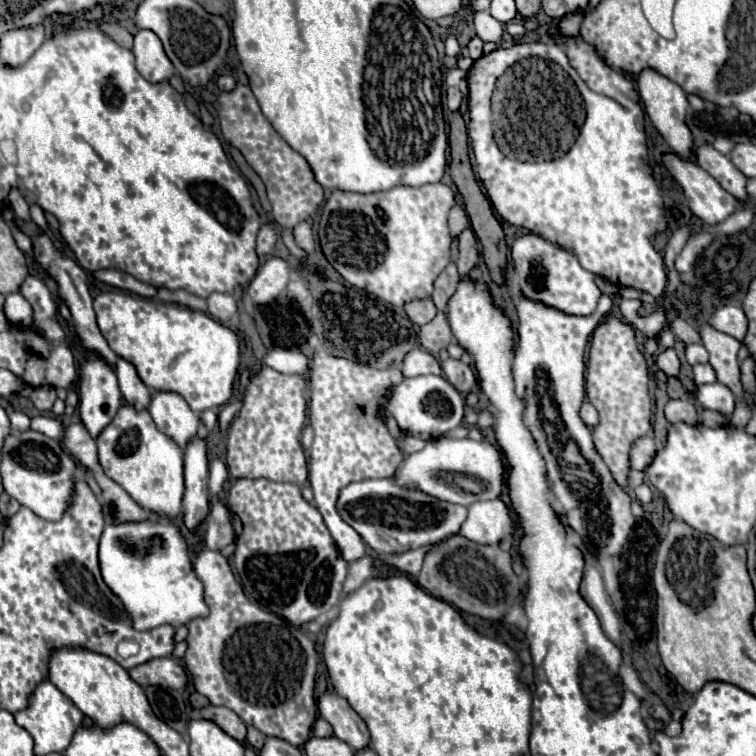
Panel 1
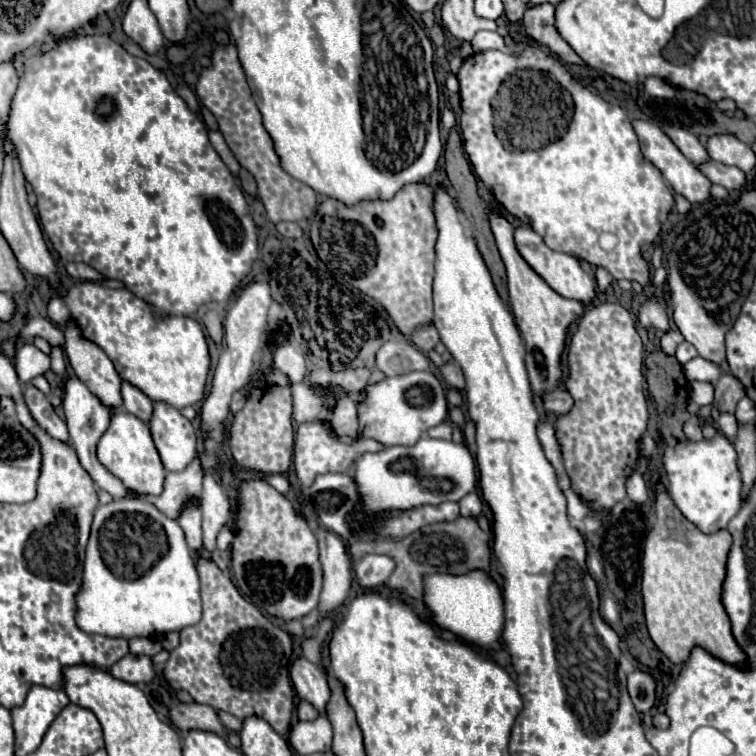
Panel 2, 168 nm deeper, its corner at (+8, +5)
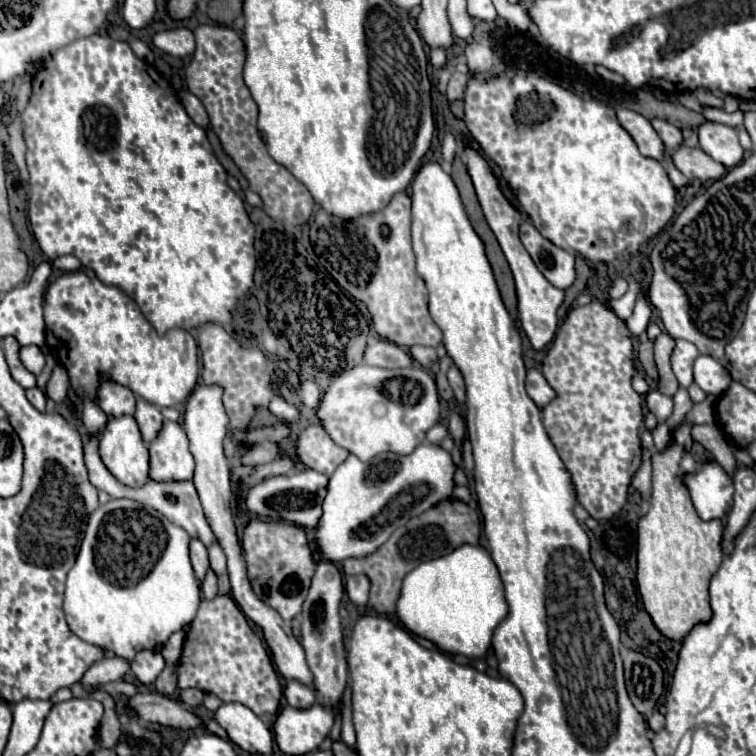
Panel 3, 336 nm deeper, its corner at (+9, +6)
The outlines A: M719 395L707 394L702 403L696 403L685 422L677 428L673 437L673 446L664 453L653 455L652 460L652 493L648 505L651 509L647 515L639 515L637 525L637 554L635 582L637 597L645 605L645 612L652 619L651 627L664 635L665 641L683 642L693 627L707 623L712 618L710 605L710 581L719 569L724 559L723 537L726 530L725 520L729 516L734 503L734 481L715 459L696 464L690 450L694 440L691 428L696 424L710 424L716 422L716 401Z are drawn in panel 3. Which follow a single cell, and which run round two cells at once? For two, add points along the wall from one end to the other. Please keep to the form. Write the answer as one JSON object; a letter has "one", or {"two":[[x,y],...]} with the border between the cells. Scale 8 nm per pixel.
{"A":{"two":[[698,466],[681,478],[694,511],[702,520],[718,518],[724,521]]}}

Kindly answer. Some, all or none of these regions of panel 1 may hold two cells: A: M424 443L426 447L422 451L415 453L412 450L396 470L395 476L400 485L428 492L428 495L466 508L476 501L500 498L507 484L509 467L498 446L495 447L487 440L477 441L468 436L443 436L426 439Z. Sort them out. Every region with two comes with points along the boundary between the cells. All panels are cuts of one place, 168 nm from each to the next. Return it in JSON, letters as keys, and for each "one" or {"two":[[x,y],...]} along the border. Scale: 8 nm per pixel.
{"A":"one"}

